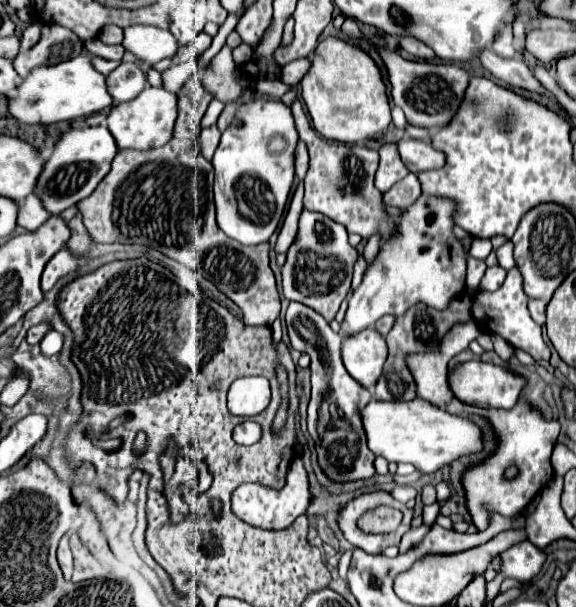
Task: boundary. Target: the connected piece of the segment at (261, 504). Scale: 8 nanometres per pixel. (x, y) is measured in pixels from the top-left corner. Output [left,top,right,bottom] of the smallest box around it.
[233,457,311,530]

